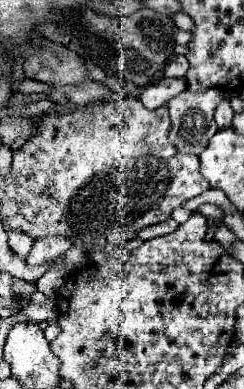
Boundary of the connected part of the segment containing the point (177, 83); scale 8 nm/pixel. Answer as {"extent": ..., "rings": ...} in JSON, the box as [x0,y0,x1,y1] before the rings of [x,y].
{"extent":[140,78,186,108],"rings":[[[162,78],[158,82],[150,82],[144,86],[140,100],[146,108],[160,108],[164,106],[172,96],[182,92],[186,88],[184,78]]]}

